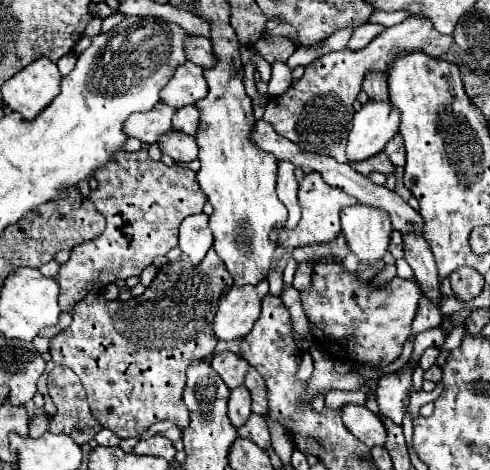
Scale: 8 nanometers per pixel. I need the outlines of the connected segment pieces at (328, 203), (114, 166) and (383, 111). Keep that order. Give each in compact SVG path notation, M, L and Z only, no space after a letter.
M309 172L299 180L299 206L301 206L299 224L295 228L287 228L287 226L275 228L271 232L271 242L275 242L277 246L285 246L285 248L297 248L297 246L307 246L307 244L317 244L317 242L331 242L341 232L341 224L339 224L341 208L353 206L353 204L357 204L353 196L341 192L339 188L325 184L321 176L317 176L317 172Z
M147 150L139 152L115 152L113 160L107 162L103 168L97 168L93 172L99 186L89 194L97 210L107 218L107 226L99 238L93 238L89 242L83 242L71 250L69 260L59 268L59 274L55 276L59 288L61 288L61 304L63 306L75 306L85 294L97 292L103 286L115 282L117 278L129 278L139 276L143 268L147 268L153 258L165 256L173 246L177 246L177 230L185 216L197 214L203 210L203 204L207 202L207 196L199 188L195 180L195 172L183 164L165 166L161 160L155 162L147 156Z
M369 100L353 118L347 140L349 162L367 160L385 148L399 132L401 114L389 100Z

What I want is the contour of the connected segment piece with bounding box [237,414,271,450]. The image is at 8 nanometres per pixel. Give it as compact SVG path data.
M251 414L249 420L237 430L237 434L241 438L249 438L253 440L259 448L267 448L271 444L271 436L269 436L269 428L267 428L267 422L263 416L259 414Z

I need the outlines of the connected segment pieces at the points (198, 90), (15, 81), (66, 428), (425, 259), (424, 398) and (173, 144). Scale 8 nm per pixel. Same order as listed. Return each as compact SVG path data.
M185 62L177 66L173 78L159 92L161 102L171 108L195 104L205 94L207 94L207 82L203 78L203 68L193 62Z
M37 60L1 86L3 102L25 120L33 120L61 92L61 74L51 60Z
M53 368L47 380L49 396L53 399L57 414L51 420L49 432L69 434L77 444L87 444L99 430L99 422L91 416L87 394L81 380L69 368Z
M403 234L403 252L407 264L415 272L415 280L421 284L421 290L425 296L429 296L433 302L441 296L439 284L437 284L437 266L433 260L433 252L427 244L427 240L419 234Z
M437 384L436 388L431 392L423 392L423 390L421 390L421 392L415 392L415 390L411 390L411 404L409 404L411 416L413 416L413 418L419 416L419 408L421 408L423 404L427 404L427 402L436 400L444 389L441 384Z
M167 132L157 140L157 146L161 148L163 154L171 156L175 162L189 164L191 160L197 158L197 142L193 136L183 134L183 132Z

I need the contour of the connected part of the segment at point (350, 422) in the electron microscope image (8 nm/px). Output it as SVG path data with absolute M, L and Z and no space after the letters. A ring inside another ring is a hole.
M345 404L341 408L341 420L347 426L347 430L359 438L363 444L369 448L373 446L383 446L385 442L385 428L379 420L377 414L367 410L365 406L357 404Z

